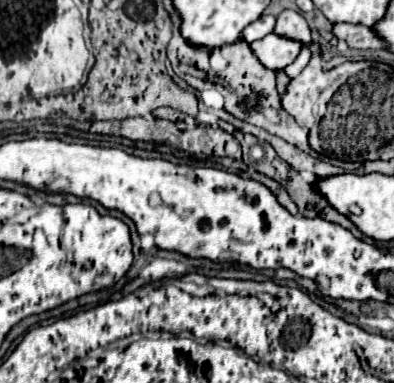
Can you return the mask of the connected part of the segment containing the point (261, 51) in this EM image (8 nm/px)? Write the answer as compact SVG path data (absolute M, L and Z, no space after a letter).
M270 33L264 39L250 43L250 49L264 67L276 71L276 69L284 69L296 59L296 55L300 53L300 43Z

